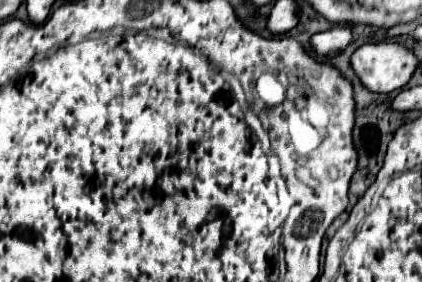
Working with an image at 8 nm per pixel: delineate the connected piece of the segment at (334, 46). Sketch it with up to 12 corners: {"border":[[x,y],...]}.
{"border":[[332,27],[312,37],[320,57],[344,51],[352,27]]}

